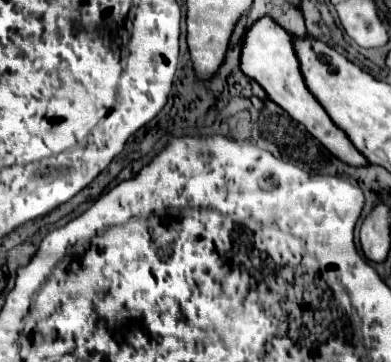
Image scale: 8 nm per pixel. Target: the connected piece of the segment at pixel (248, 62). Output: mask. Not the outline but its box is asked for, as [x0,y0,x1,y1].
[240,18,368,168]

